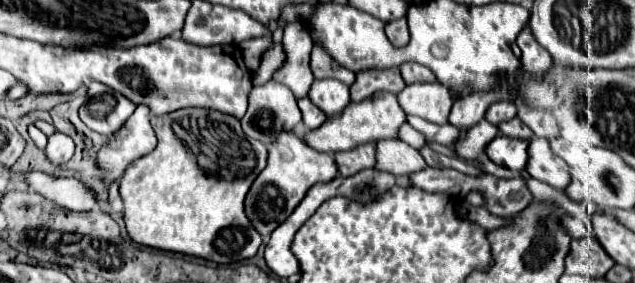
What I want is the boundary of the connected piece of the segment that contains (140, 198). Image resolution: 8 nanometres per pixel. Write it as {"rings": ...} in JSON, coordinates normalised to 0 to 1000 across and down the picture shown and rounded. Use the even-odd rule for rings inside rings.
{"rings":[[[288,382],[260,410],[241,410],[238,445],[247,481],[244,530],[213,565],[187,643],[187,686],[197,728],[194,777],[203,841],[222,869],[282,890],[339,933],[370,933],[398,912],[411,869],[411,834],[389,777],[383,707],[402,622],[420,587],[420,523],[405,495],[392,495],[373,417],[326,382]]]}

